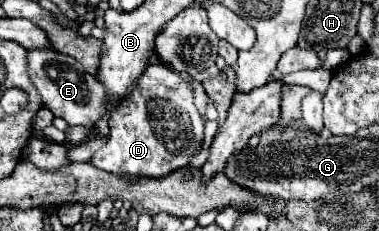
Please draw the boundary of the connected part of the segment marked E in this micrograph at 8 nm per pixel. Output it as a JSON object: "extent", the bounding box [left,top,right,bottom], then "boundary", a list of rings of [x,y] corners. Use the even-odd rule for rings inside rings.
{"extent":[27,48,103,126],"boundary":[[[53,48],[27,50],[29,78],[37,88],[43,106],[47,106],[55,116],[61,116],[71,126],[93,126],[103,116],[103,86],[95,82],[95,76],[83,70],[79,62],[71,56],[63,56]]]}

